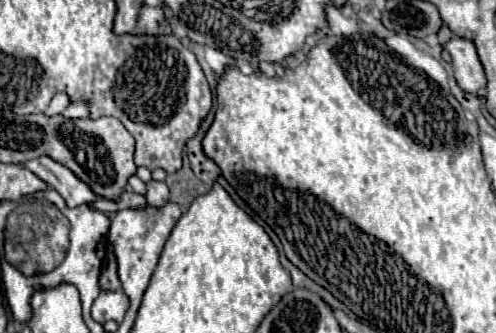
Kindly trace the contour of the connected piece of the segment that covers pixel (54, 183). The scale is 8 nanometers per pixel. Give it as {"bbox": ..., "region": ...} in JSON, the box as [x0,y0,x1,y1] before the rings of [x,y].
{"bbox":[22,155,100,207],"region":[[[46,155],[26,161],[26,163],[22,163],[22,167],[30,169],[48,187],[56,189],[64,197],[68,207],[78,207],[82,203],[92,203],[92,201],[100,199],[98,195],[92,195],[92,191],[88,191],[88,185],[80,183],[80,179],[76,179],[76,175],[72,175],[72,171],[68,171],[64,165],[56,163],[54,159],[46,157]]]}

